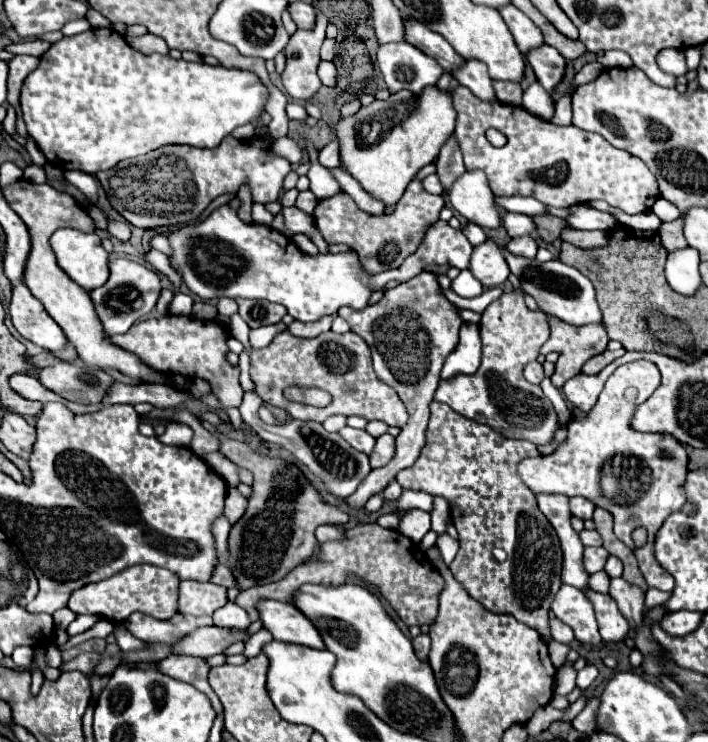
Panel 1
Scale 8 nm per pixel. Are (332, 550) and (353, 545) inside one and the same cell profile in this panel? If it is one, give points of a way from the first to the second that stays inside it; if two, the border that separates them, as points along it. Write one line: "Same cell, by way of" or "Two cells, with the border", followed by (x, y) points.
Same cell, by way of (342, 545)

